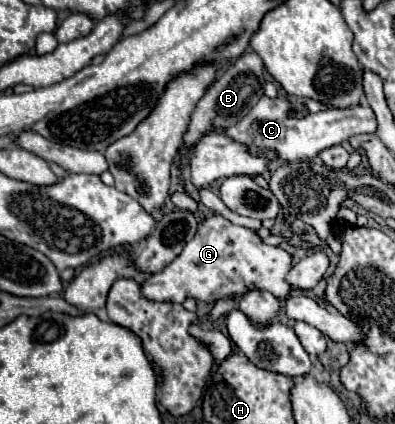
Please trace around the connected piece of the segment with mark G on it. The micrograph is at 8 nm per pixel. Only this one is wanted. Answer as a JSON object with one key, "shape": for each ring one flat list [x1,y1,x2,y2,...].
{"shape":[[212,213,200,223,194,239,186,243,182,253,162,273,150,275,140,285,140,293,144,299,156,303,182,303,186,297,214,303,218,297,244,295,250,289,270,291,278,299,286,299,290,285,284,277,290,267,292,257,284,249,264,245,254,231]]}

